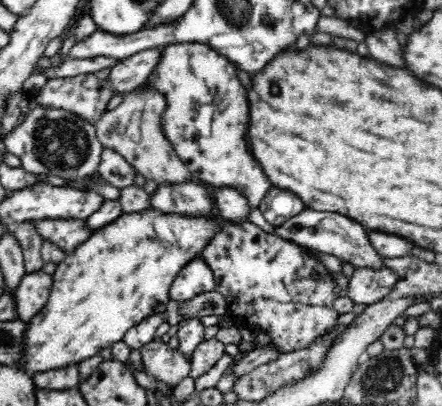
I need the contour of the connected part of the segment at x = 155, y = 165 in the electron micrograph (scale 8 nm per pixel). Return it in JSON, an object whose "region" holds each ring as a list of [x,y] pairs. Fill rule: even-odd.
{"region":[[[139,86],[123,96],[116,108],[107,110],[93,124],[97,138],[103,148],[113,149],[120,153],[139,173],[159,184],[178,184],[191,180],[193,175],[179,159],[177,152],[166,139],[161,125],[165,111],[166,99],[155,88]]]}

